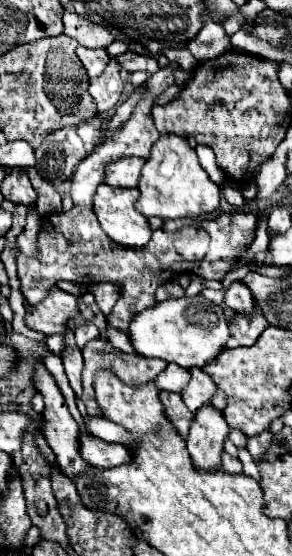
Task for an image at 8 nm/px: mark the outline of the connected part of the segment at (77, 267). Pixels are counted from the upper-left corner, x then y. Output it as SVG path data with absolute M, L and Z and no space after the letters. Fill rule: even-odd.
M170 62L166 68L152 74L152 78L148 80L150 92L146 98L138 102L132 118L122 126L120 132L114 134L112 140L102 142L86 160L80 162L76 172L72 174L74 208L66 214L52 214L48 218L48 224L52 224L52 230L40 230L38 234L40 258L26 258L22 254L16 258L22 294L26 296L30 304L40 304L40 300L48 296L48 288L52 288L58 280L70 280L82 286L102 284L102 282L116 284L120 288L120 298L114 310L108 314L108 326L118 328L120 332L128 334L128 324L132 322L132 316L136 316L144 308L152 308L152 304L156 304L156 298L154 298L156 288L172 280L176 274L194 272L194 274L204 274L204 278L210 278L210 280L222 280L228 274L228 270L246 256L244 252L236 252L236 248L248 246L252 242L256 234L256 212L250 212L250 214L230 212L214 220L192 220L190 240L178 240L178 238L174 240L168 234L168 228L160 228L154 232L150 244L144 248L120 248L116 242L112 242L104 234L104 230L100 228L92 212L92 196L96 188L104 182L104 170L108 164L124 156L142 156L142 158L150 156L154 140L160 138L150 118L150 104L168 86L176 84L174 74L178 70L182 70L178 62ZM56 226L80 226L80 234L78 238L68 238L68 234L64 234Z

